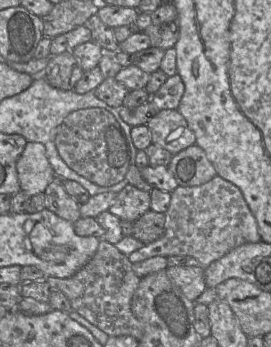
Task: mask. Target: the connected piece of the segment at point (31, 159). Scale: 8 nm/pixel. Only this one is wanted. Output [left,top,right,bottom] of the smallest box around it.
[16,142,56,196]

